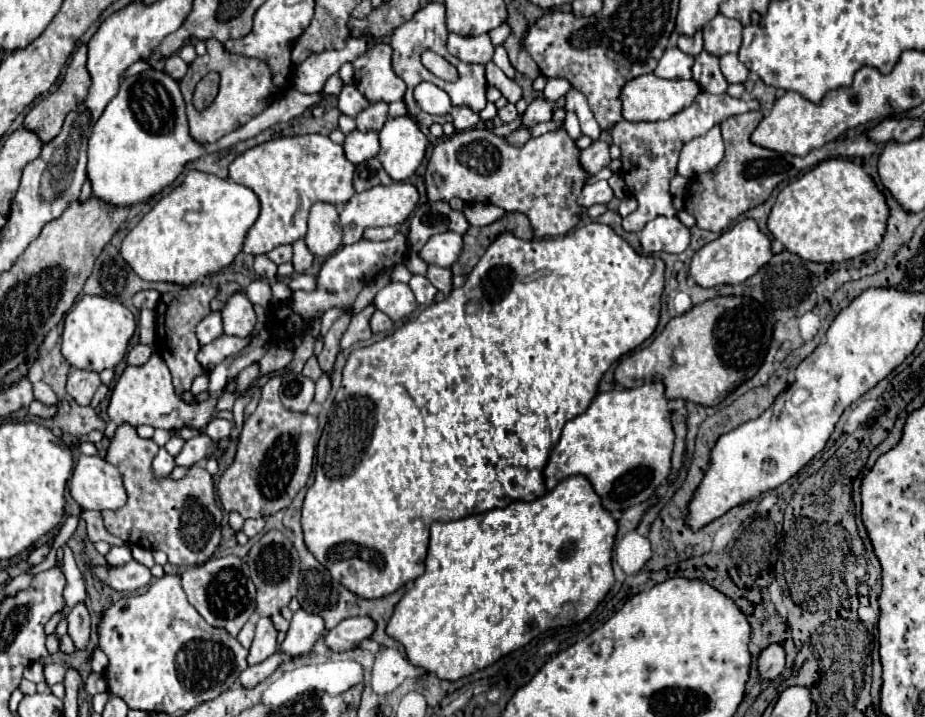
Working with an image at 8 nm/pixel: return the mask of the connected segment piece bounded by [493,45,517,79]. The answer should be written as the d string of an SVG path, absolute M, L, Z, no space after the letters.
M497 45L495 47L495 57L493 57L493 61L495 61L495 65L499 67L499 69L503 69L503 73L507 75L507 77L515 77L515 69L513 69L513 65L511 65L511 61L509 61L509 57L507 57L507 51L501 47L501 45Z

